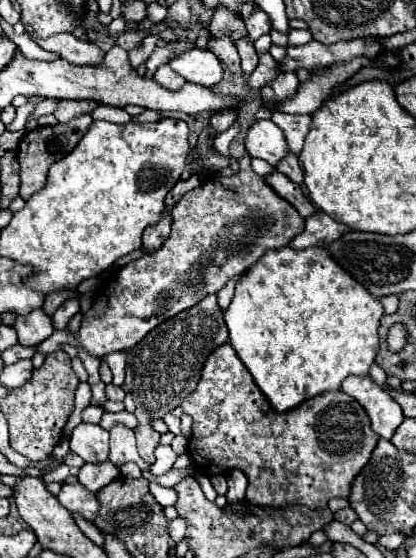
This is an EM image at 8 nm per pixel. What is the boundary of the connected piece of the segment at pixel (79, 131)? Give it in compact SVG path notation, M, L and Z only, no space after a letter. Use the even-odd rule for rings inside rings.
M81 115L77 119L73 119L73 123L59 123L55 127L37 127L33 131L29 131L19 147L17 147L17 159L19 159L19 165L21 165L21 191L19 195L27 201L35 191L43 189L45 185L45 179L47 179L47 171L49 167L63 159L65 155L69 155L73 151L73 147L81 141L81 137L87 133L87 129L93 125L93 119L91 115Z

